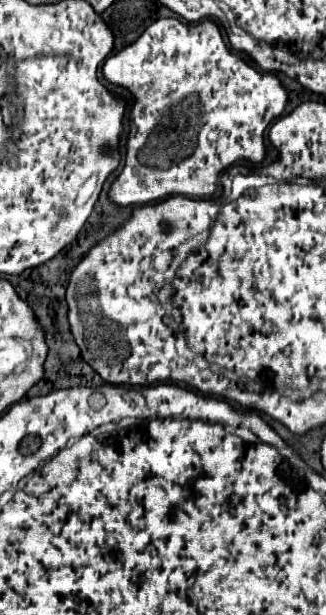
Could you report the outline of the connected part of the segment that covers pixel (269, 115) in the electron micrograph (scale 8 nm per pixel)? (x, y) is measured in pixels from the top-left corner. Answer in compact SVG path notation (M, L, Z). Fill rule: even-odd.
M157 19L153 21L143 35L127 45L125 49L121 49L119 53L107 57L105 65L103 65L103 77L117 87L127 89L133 97L135 97L135 105L131 107L129 113L129 135L127 135L127 153L125 153L125 165L123 171L117 175L117 179L111 183L109 189L109 201L119 205L119 207L131 207L131 205L147 205L153 203L157 199L163 199L167 195L187 195L187 197L211 197L217 191L217 181L219 175L233 165L235 161L255 161L261 163L265 159L265 125L271 125L275 119L279 119L287 107L287 89L283 87L281 79L275 73L265 73L259 71L257 67L251 67L243 57L235 55L223 41L221 29L215 21L205 19L199 23L185 23L181 19Z

